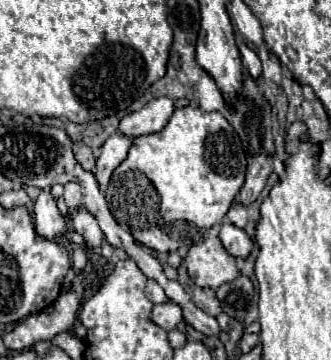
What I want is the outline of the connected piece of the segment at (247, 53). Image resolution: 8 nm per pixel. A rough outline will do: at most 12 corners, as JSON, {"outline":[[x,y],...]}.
{"outline":[[241,44],[243,66],[259,80],[261,60],[247,44]]}

